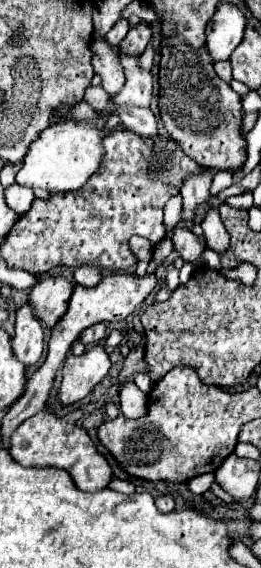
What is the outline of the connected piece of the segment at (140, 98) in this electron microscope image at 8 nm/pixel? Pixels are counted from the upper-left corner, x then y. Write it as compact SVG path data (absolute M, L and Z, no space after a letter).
M120 52L120 60L124 66L126 82L118 94L112 96L112 102L134 102L134 106L150 106L152 100L152 74L150 70L140 68L138 56L130 56Z

